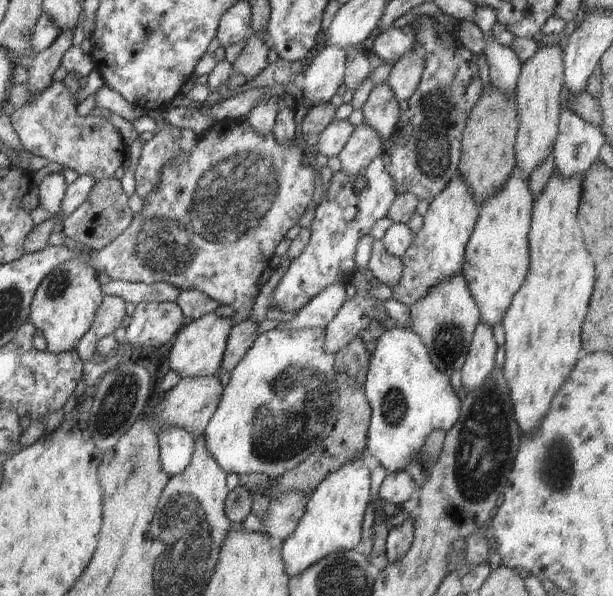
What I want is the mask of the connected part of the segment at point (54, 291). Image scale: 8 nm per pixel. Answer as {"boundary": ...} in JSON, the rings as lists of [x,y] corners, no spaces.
{"boundary":[[[70,260],[54,268],[36,289],[30,306],[30,320],[46,338],[46,351],[52,354],[75,350],[78,340],[90,330],[96,312],[103,301],[102,285],[94,268],[84,262]]]}

